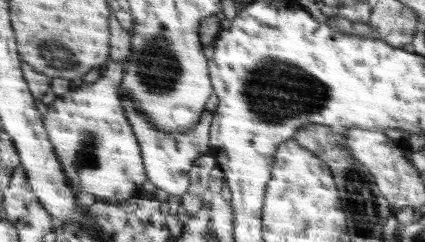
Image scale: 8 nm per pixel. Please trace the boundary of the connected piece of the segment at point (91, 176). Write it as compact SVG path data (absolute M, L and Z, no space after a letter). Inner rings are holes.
M109 61L102 73L104 75L96 82L84 83L76 90L70 89L69 92L57 96L58 99L47 109L45 126L71 188L76 193L94 195L96 202L118 204L134 198L148 176L145 172L144 157L141 155L141 146L133 128L130 127L124 107L121 106L121 82L125 71L120 62Z

